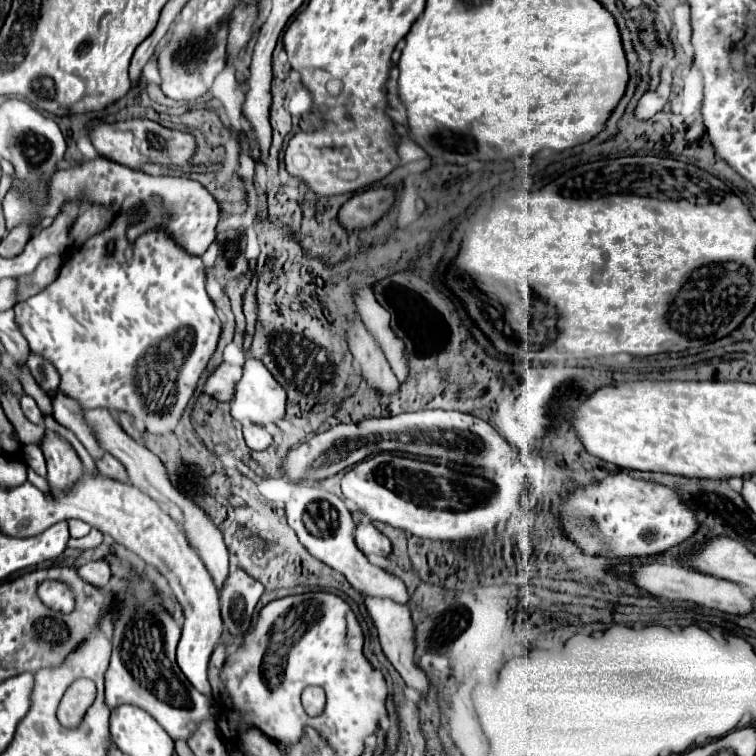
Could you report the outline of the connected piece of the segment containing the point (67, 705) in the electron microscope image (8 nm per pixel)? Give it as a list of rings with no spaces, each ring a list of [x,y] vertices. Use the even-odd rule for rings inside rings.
[[[75,681],[66,690],[57,709],[57,718],[66,728],[77,727],[87,709],[94,702],[95,684],[88,681]]]

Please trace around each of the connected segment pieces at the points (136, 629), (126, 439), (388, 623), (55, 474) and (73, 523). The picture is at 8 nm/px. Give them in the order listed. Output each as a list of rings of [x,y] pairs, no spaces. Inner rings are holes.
[[[107,554],[103,560],[109,564],[111,576],[127,582],[125,592],[121,592],[117,618],[113,622],[113,654],[105,672],[105,702],[109,708],[125,702],[135,704],[149,712],[173,740],[187,740],[205,718],[217,716],[219,706],[211,696],[205,698],[199,694],[179,670],[175,662],[175,648],[181,630],[163,602],[159,602],[155,582],[147,574],[123,564],[117,554]]]
[[[89,410],[89,412],[85,412],[85,418],[87,418],[87,422],[95,428],[101,446],[103,446],[109,454],[113,454],[115,458],[119,458],[119,462],[125,466],[125,470],[127,470],[127,474],[129,474],[129,482],[131,482],[133,486],[137,486],[141,492],[145,492],[147,496],[151,496],[153,500],[157,500],[159,504],[163,504],[165,510],[169,510],[167,514],[169,514],[175,522],[181,524],[181,528],[183,528],[185,534],[187,534],[189,544],[199,552],[199,556],[201,556],[203,564],[207,566],[207,570],[211,572],[217,588],[221,588],[223,582],[225,582],[225,578],[227,578],[227,574],[229,574],[229,560],[227,560],[229,552],[227,552],[227,546],[225,546],[225,542],[223,542],[221,530],[213,524],[213,520],[211,520],[191,498],[187,498],[181,490],[177,490],[177,488],[173,486],[173,482],[169,480],[169,474],[167,474],[165,464],[163,464],[151,450],[147,450],[143,444],[137,444],[131,436],[127,436],[127,434],[123,432],[123,428],[113,420],[111,412],[107,412],[107,410]]]
[[[365,598],[365,606],[379,630],[379,640],[381,640],[381,648],[383,648],[385,656],[395,666],[395,670],[401,674],[405,684],[409,688],[413,688],[419,694],[419,698],[425,698],[429,692],[429,678],[415,664],[415,656],[413,656],[415,654],[415,626],[411,622],[409,608],[399,606],[397,602],[391,602],[391,600],[383,600],[383,598]]]
[[[43,436],[41,450],[47,460],[47,482],[53,490],[69,490],[83,476],[85,468],[71,444],[57,436]]]
[[[67,520],[67,524],[69,524],[71,538],[81,538],[81,536],[89,534],[89,530],[91,530],[91,526],[83,520]]]

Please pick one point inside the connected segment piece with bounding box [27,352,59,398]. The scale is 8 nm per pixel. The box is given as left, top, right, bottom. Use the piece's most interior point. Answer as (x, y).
(45, 375)

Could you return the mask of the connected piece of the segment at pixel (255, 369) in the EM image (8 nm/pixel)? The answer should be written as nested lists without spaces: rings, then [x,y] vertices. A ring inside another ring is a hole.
[[[247,358],[243,364],[243,378],[237,384],[235,398],[231,400],[231,416],[239,422],[255,422],[259,426],[275,426],[285,416],[285,404],[287,404],[287,392],[283,386],[271,376],[271,372],[265,370],[265,366],[259,360]]]

